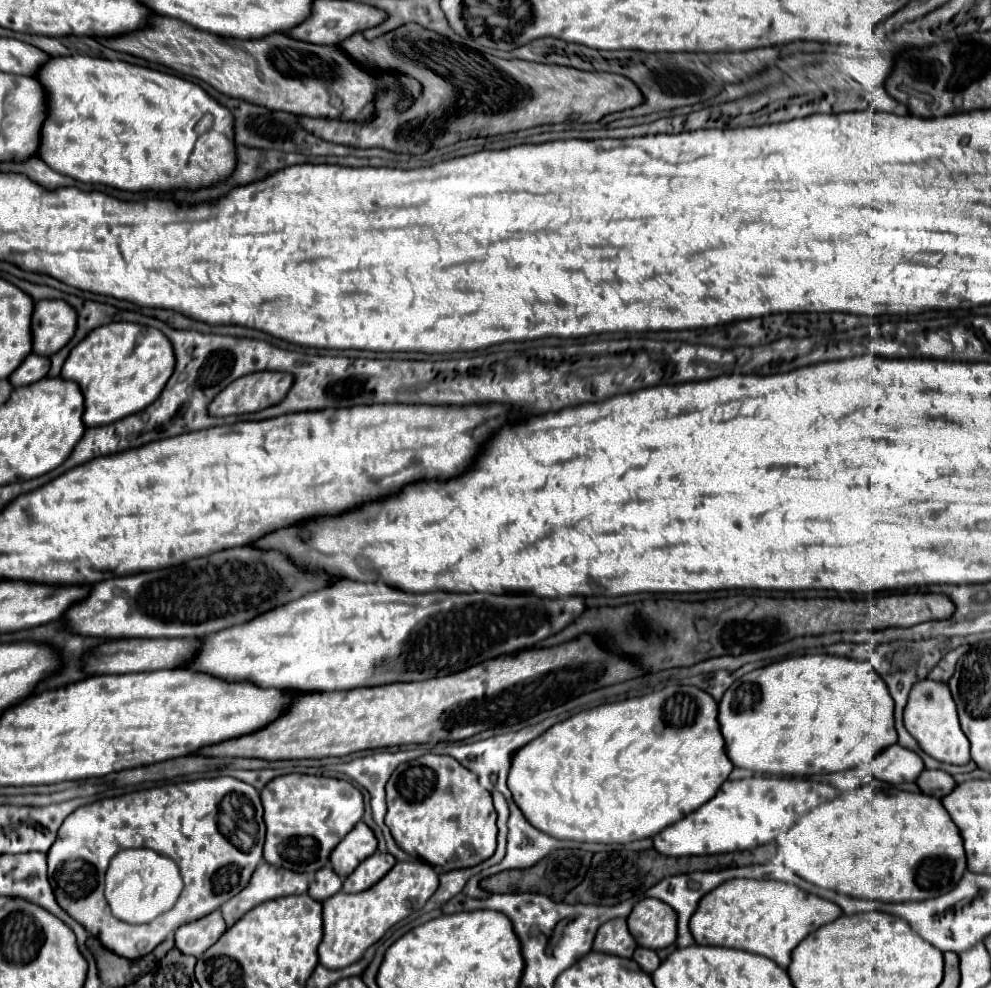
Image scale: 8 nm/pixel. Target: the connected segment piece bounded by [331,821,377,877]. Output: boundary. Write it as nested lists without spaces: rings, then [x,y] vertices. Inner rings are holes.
[[[359,821],[355,829],[347,833],[347,837],[333,849],[331,867],[335,873],[339,873],[339,877],[349,877],[351,871],[355,871],[355,867],[363,859],[371,857],[375,851],[377,851],[377,839],[373,831],[363,821]]]

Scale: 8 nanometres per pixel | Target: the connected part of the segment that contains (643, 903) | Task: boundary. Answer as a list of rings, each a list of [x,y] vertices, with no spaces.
[[[641,899],[627,917],[627,925],[637,945],[647,949],[665,949],[677,939],[677,913],[659,899]]]

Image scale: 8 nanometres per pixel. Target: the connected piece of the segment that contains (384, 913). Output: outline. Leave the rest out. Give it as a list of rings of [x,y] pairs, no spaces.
[[[403,861],[397,863],[387,873],[387,877],[363,893],[335,893],[335,897],[323,901],[323,941],[319,945],[319,963],[327,969],[343,969],[353,965],[363,957],[367,947],[385,935],[387,929],[391,929],[397,921],[405,919],[413,911],[421,909],[437,891],[437,887],[439,877],[431,865]]]

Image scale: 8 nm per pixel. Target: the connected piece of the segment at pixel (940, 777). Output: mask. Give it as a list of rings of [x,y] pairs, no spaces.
[[[925,769],[925,771],[919,775],[917,785],[919,785],[919,789],[921,789],[923,793],[941,799],[941,797],[945,797],[947,793],[951,793],[957,783],[955,783],[955,779],[953,779],[949,773],[945,773],[945,771],[929,771],[929,769]]]

